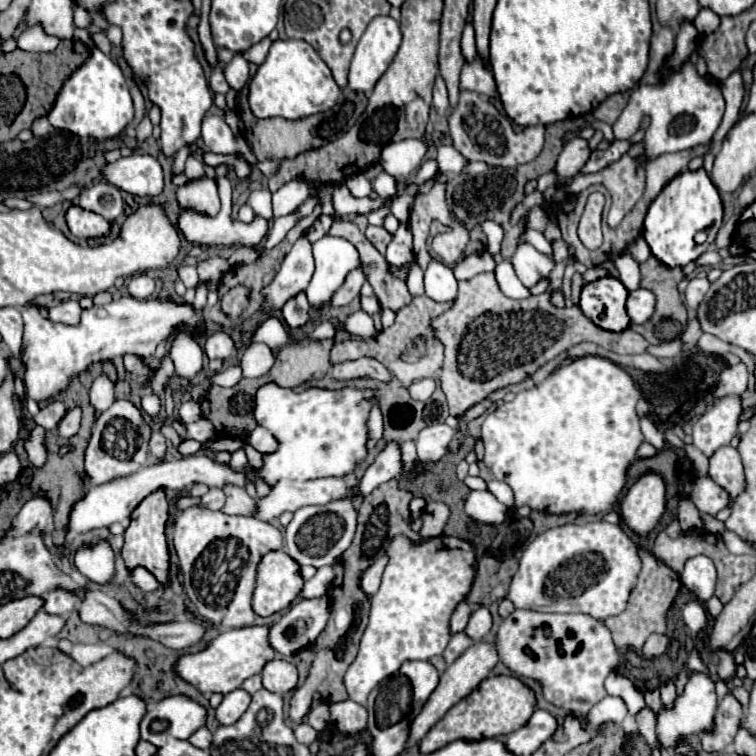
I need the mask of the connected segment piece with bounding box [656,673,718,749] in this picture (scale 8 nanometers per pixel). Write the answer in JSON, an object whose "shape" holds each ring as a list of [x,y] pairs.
{"shape":[[[694,673],[686,687],[684,693],[676,699],[674,709],[666,711],[662,709],[658,713],[658,723],[656,723],[656,735],[660,741],[662,749],[672,747],[678,739],[688,739],[692,733],[702,733],[712,729],[712,721],[714,721],[714,711],[716,711],[716,691],[714,691],[714,681],[706,675],[706,673]]]}

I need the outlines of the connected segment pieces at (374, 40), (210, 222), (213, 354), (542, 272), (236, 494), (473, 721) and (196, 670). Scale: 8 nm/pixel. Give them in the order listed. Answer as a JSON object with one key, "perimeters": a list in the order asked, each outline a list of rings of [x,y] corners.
{"perimeters":[[[[374,17],[356,45],[348,75],[348,89],[368,95],[376,81],[386,73],[398,47],[398,23],[392,17]]],[[[217,177],[217,187],[219,190],[219,197],[221,199],[220,213],[216,217],[206,217],[204,213],[198,213],[194,209],[180,209],[178,213],[178,231],[184,235],[184,239],[188,243],[200,245],[200,247],[218,247],[218,245],[246,245],[246,247],[256,247],[262,243],[262,239],[266,237],[268,231],[268,221],[262,217],[254,217],[254,221],[250,225],[242,223],[242,221],[233,221],[232,213],[232,186],[228,178]]],[[[214,333],[214,335],[210,335],[208,339],[206,339],[206,355],[210,357],[210,359],[216,359],[216,357],[220,357],[220,359],[230,359],[230,357],[234,357],[234,343],[232,343],[232,339],[230,339],[230,335],[226,335],[226,333]]],[[[520,243],[518,249],[514,251],[514,255],[510,257],[510,263],[516,271],[516,277],[526,287],[532,287],[538,279],[548,277],[554,267],[552,261],[544,253],[536,251],[530,243]]],[[[232,485],[232,489],[228,489],[228,499],[232,505],[224,507],[226,515],[252,515],[254,499],[246,493],[244,487]]],[[[488,677],[484,679],[478,689],[474,689],[468,697],[464,697],[460,703],[456,703],[428,733],[426,737],[418,743],[420,753],[428,755],[434,753],[448,743],[462,739],[462,741],[482,741],[482,739],[498,739],[506,737],[508,733],[520,729],[532,715],[534,711],[534,695],[532,691],[518,681],[516,677]]],[[[244,627],[220,633],[198,653],[184,653],[174,665],[174,673],[196,687],[200,693],[230,693],[238,689],[244,679],[260,673],[268,661],[276,657],[276,651],[268,645],[268,627]]]]}

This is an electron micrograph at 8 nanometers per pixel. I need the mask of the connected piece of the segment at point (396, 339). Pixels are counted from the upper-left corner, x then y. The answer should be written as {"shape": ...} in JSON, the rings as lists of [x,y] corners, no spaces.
{"shape":[[[426,295],[414,297],[410,305],[406,305],[404,309],[400,309],[396,313],[394,325],[388,329],[382,329],[376,337],[372,337],[368,341],[346,339],[342,343],[336,343],[332,347],[330,363],[338,365],[342,361],[354,361],[354,357],[374,357],[376,361],[386,365],[386,369],[390,369],[390,373],[394,377],[398,377],[402,387],[410,387],[414,381],[434,377],[442,367],[444,353],[442,353],[442,343],[436,341],[430,331],[430,319],[444,313],[450,305],[452,303],[436,303],[436,301],[428,299]]]}

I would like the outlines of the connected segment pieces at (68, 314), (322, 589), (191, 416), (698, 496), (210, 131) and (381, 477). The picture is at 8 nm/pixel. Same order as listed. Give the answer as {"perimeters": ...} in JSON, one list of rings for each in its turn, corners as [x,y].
{"perimeters":[[[[62,301],[64,305],[56,305],[50,309],[50,319],[56,319],[64,325],[72,325],[76,327],[80,323],[80,315],[82,315],[82,307],[78,305],[78,301]]],[[[332,567],[318,569],[318,573],[310,581],[304,583],[304,587],[302,587],[302,591],[300,591],[298,597],[302,597],[302,599],[314,599],[314,597],[326,595],[332,579],[334,579],[334,569]]],[[[186,401],[180,405],[178,409],[178,415],[184,419],[184,423],[194,423],[202,417],[202,411],[200,411],[200,403],[198,401]]],[[[698,479],[694,485],[692,501],[702,515],[716,515],[728,505],[728,493],[712,479]]],[[[206,115],[202,121],[202,141],[208,151],[212,153],[236,153],[240,151],[250,163],[256,163],[254,153],[250,151],[250,145],[232,133],[232,129],[226,125],[224,117],[220,115]]],[[[388,441],[384,445],[384,449],[376,455],[372,465],[368,465],[368,469],[364,471],[364,477],[360,479],[360,485],[358,485],[358,493],[368,495],[378,485],[382,485],[390,479],[398,479],[402,475],[402,469],[404,469],[404,465],[402,465],[400,445],[396,441]]]]}

